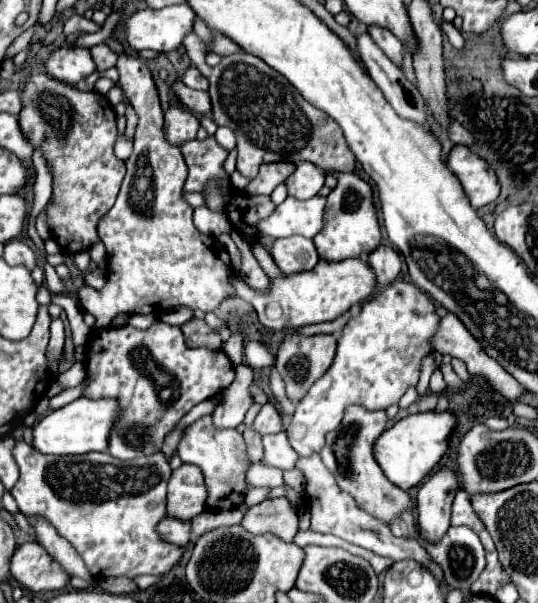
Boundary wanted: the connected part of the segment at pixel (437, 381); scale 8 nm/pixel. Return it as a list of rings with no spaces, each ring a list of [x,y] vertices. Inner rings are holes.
[[[439,368],[434,370],[430,377],[429,390],[432,393],[440,393],[447,387],[447,384],[443,378],[443,375]]]

